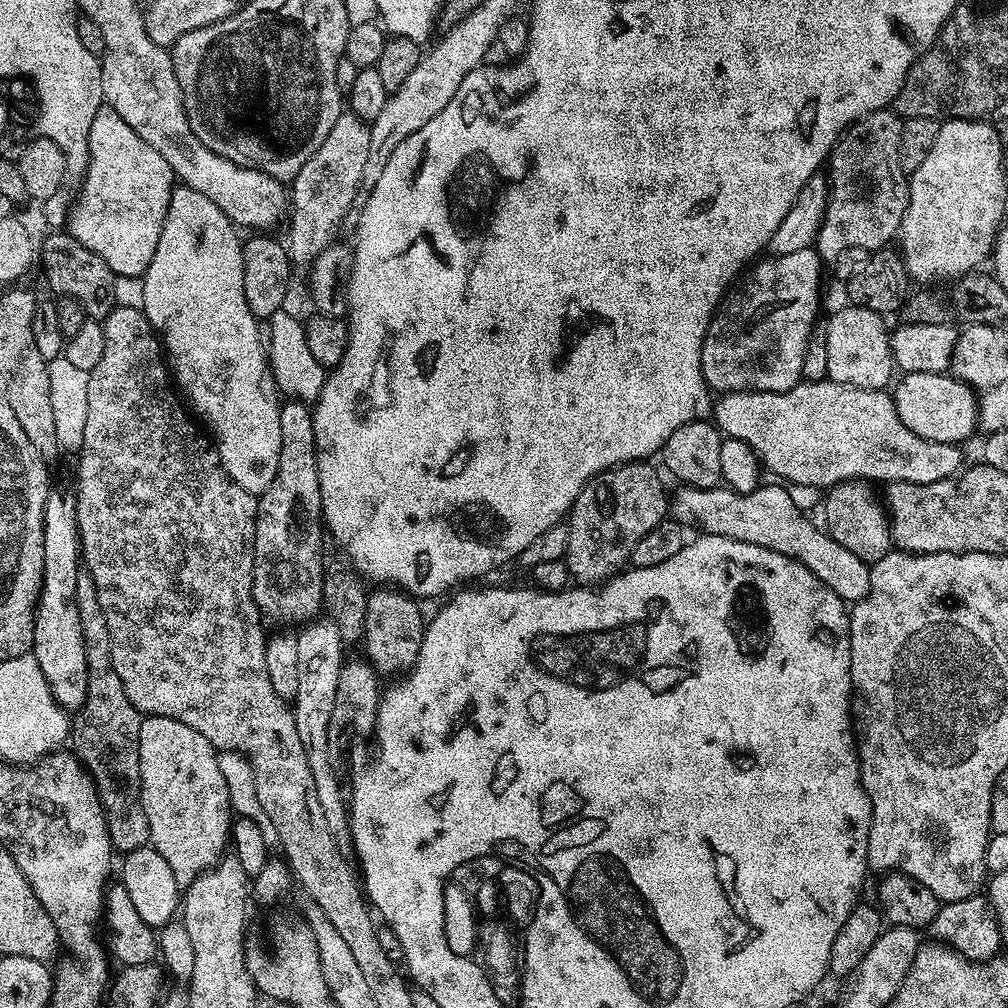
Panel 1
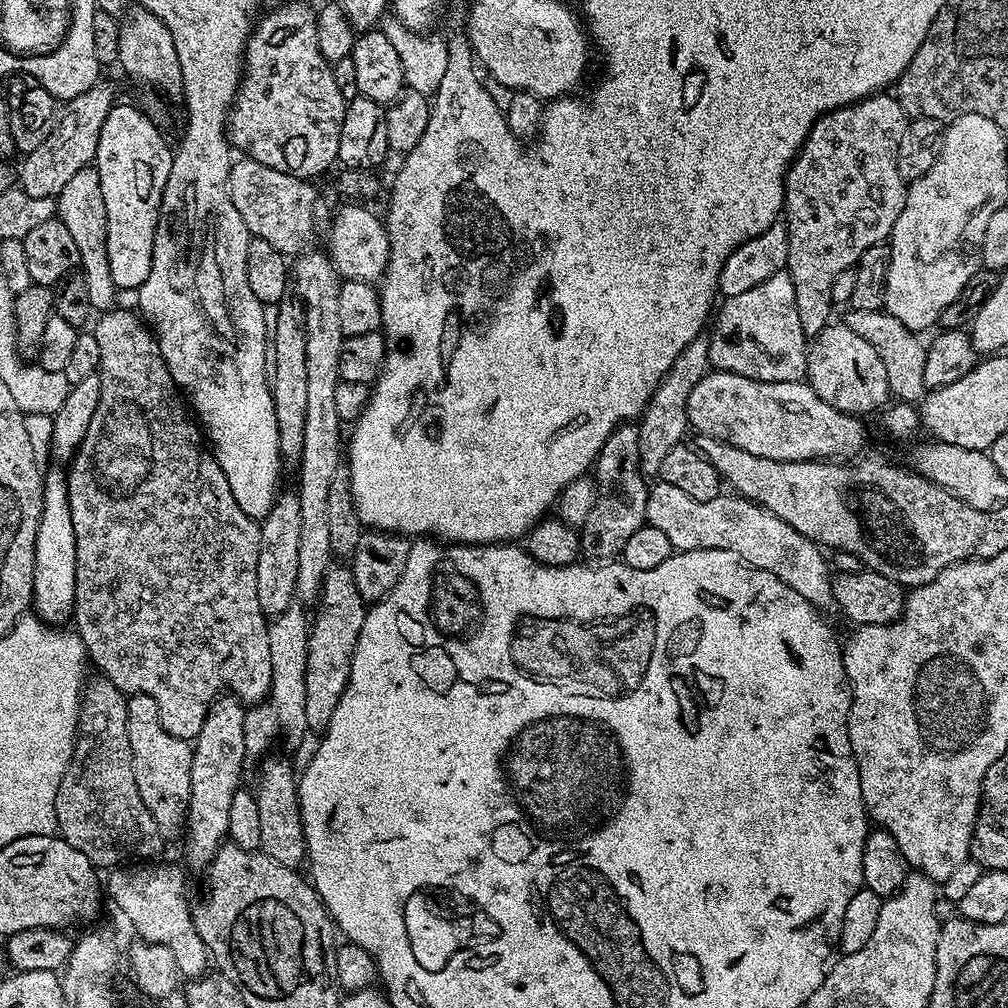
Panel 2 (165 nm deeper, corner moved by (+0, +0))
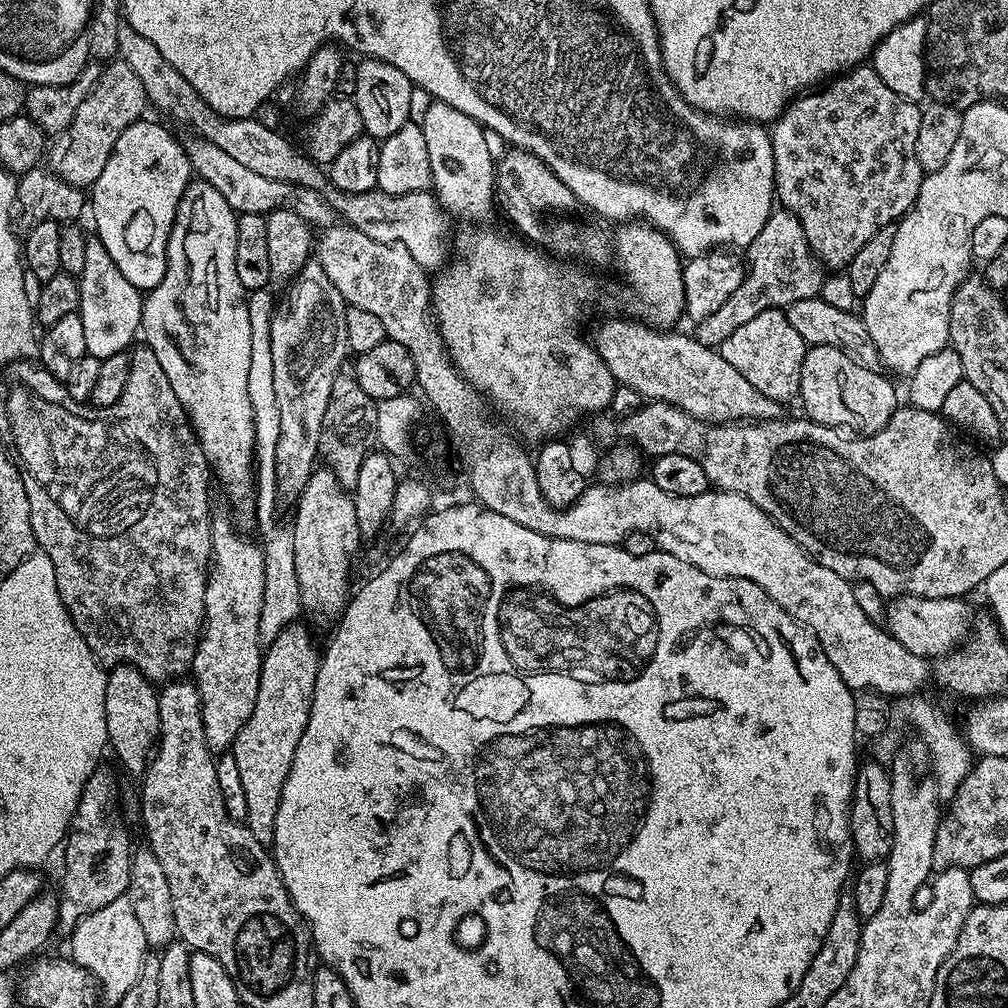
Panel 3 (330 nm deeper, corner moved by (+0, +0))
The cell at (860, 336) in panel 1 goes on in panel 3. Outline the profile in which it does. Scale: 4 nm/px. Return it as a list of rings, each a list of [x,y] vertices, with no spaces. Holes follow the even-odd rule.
[[[811,345],[804,354],[798,393],[798,400],[804,403],[803,415],[828,428],[872,436],[890,422],[898,407],[896,388],[887,378],[883,371],[854,362],[834,346]]]

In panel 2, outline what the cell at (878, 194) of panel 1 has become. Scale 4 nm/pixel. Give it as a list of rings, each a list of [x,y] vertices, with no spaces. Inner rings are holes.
[[[877,94],[868,96],[864,100],[848,105],[847,108],[835,108],[833,112],[826,112],[817,120],[806,142],[800,148],[799,154],[792,160],[788,167],[788,173],[784,176],[784,210],[783,223],[788,225],[788,277],[794,282],[794,302],[798,302],[798,318],[802,321],[802,330],[805,337],[811,338],[823,330],[833,319],[832,291],[834,290],[834,278],[842,274],[842,270],[855,268],[856,263],[862,258],[866,250],[875,244],[883,244],[891,237],[894,230],[894,222],[898,222],[898,214],[902,214],[902,206],[906,202],[908,189],[906,182],[898,174],[898,146],[902,142],[902,134],[908,129],[909,117],[905,116],[902,106],[897,102],[895,95]]]

